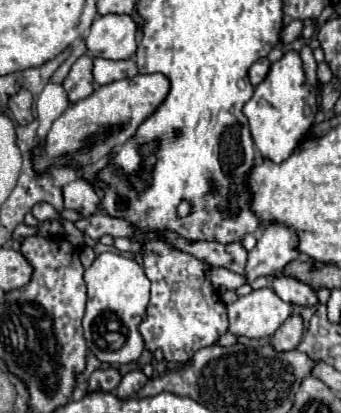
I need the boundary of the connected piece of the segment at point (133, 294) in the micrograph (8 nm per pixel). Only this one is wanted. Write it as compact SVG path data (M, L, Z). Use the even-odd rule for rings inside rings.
M106 251L100 253L84 271L84 281L88 287L88 303L84 315L84 337L88 349L102 363L122 365L136 361L144 351L144 339L138 327L150 301L150 279L146 277L144 267L136 259Z

